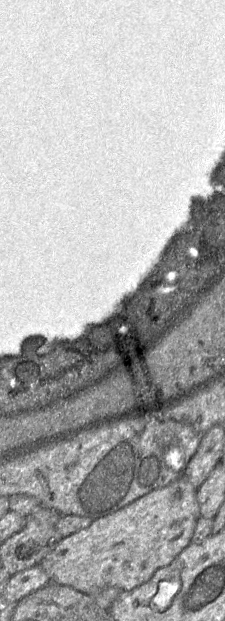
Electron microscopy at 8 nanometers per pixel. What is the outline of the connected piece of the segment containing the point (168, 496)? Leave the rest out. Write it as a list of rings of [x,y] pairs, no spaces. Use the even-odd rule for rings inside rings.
[[[181,477],[175,482],[171,483],[170,485],[157,490],[153,490],[152,492],[135,500],[134,502],[128,504],[127,506],[111,514],[97,518],[89,526],[67,537],[64,537],[61,540],[58,540],[51,549],[51,551],[47,554],[47,556],[39,563],[39,565],[48,575],[50,582],[70,587],[92,598],[93,595],[105,589],[106,587],[116,587],[120,589],[121,592],[129,591],[149,581],[149,579],[152,577],[155,571],[169,565],[180,554],[180,552],[190,543],[193,531],[195,529],[199,517],[200,513],[199,513],[199,504],[197,501],[197,489],[194,488],[186,480],[186,478]]]

